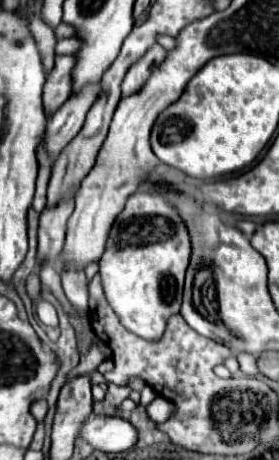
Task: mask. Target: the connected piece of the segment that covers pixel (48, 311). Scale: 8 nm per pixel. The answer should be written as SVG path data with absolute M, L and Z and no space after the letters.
M38 301L38 317L42 323L50 325L50 327L58 327L58 315L56 315L56 309L48 303L48 301Z

